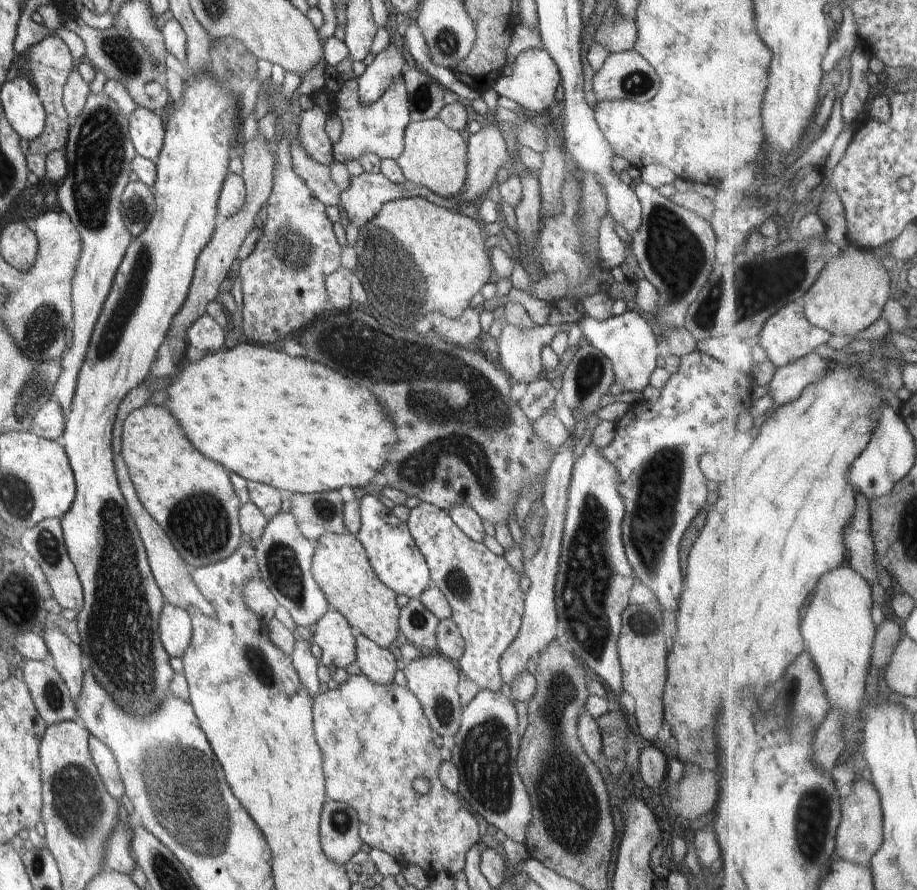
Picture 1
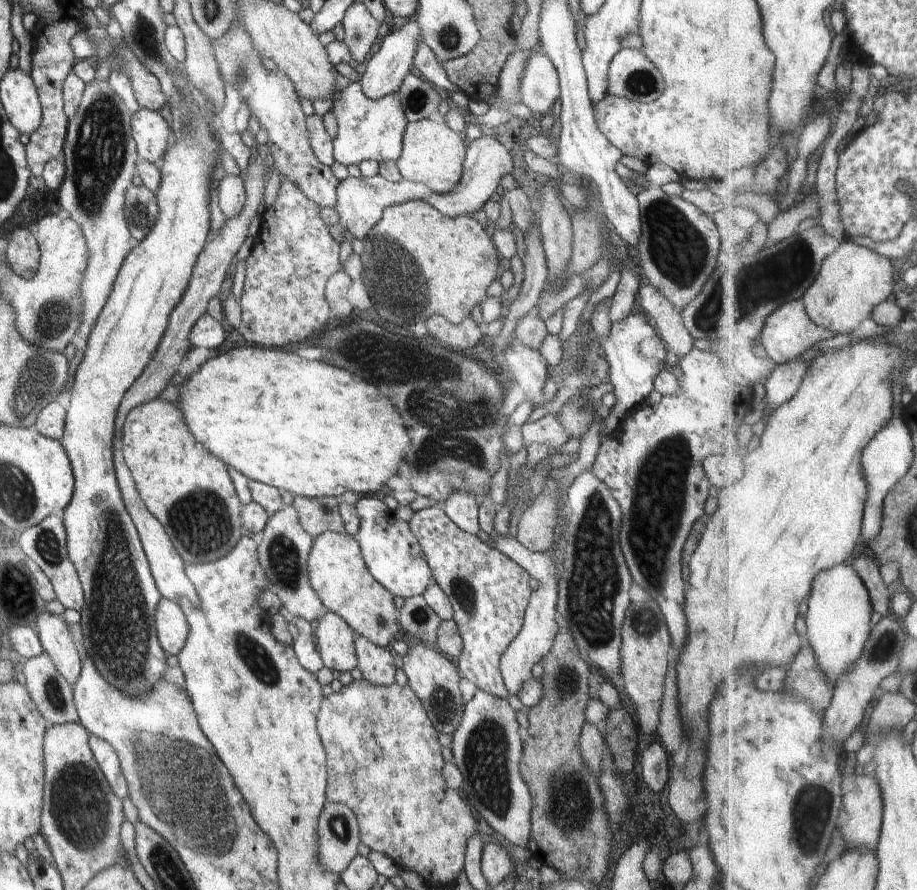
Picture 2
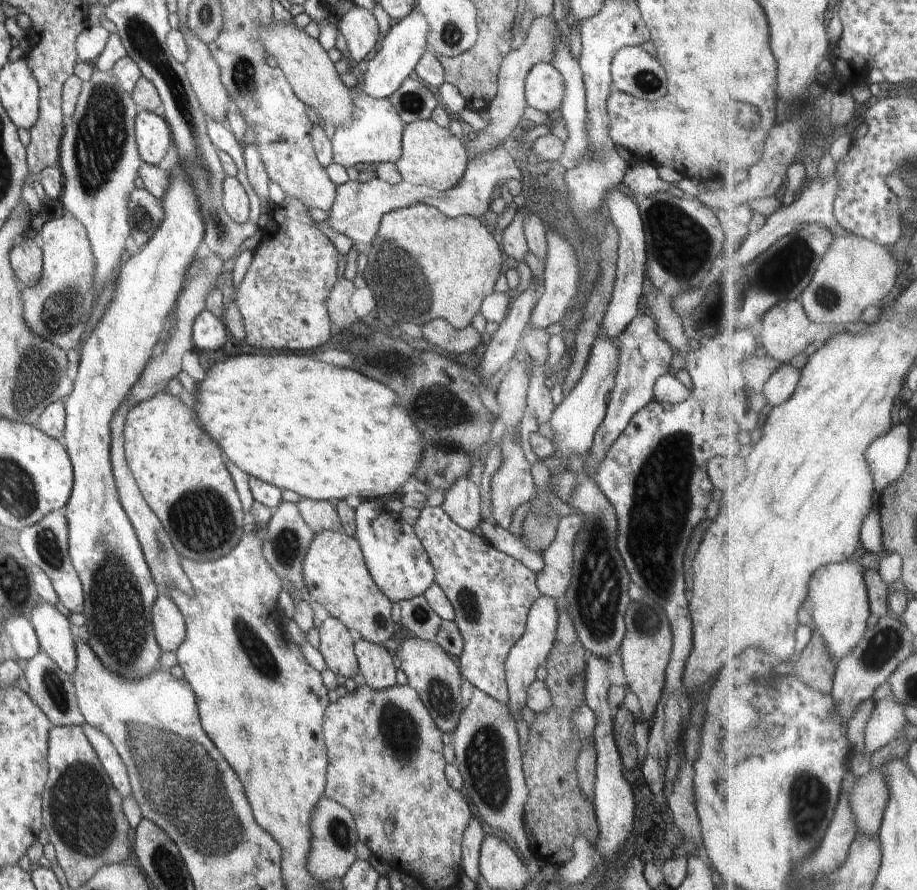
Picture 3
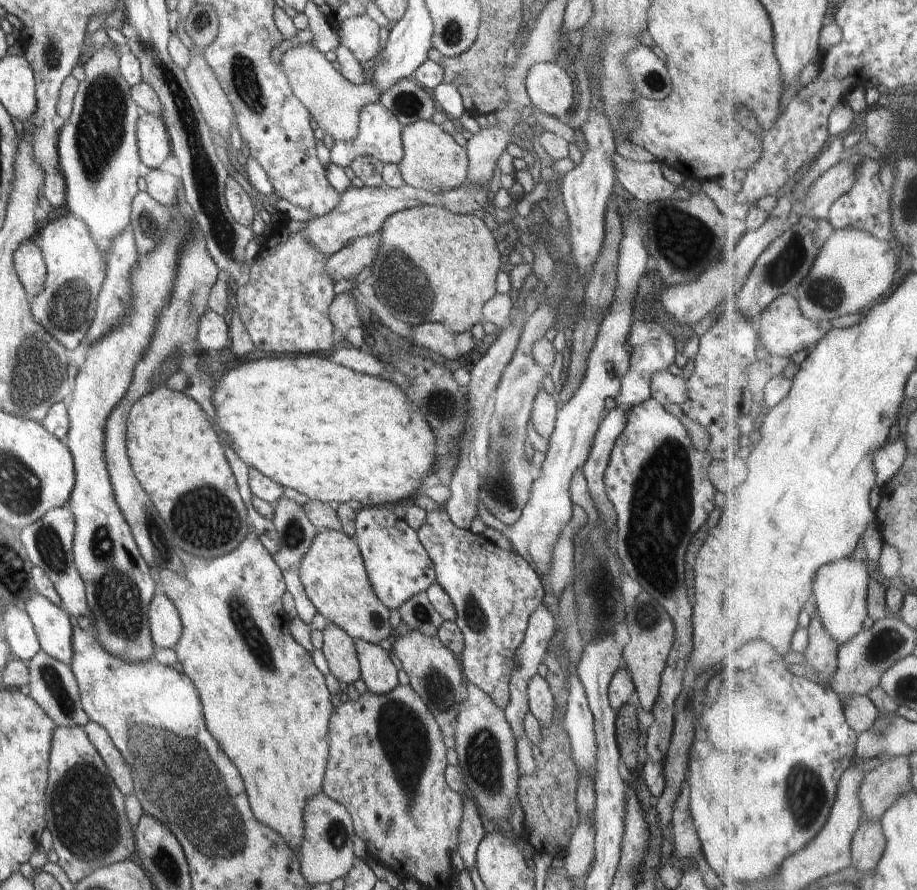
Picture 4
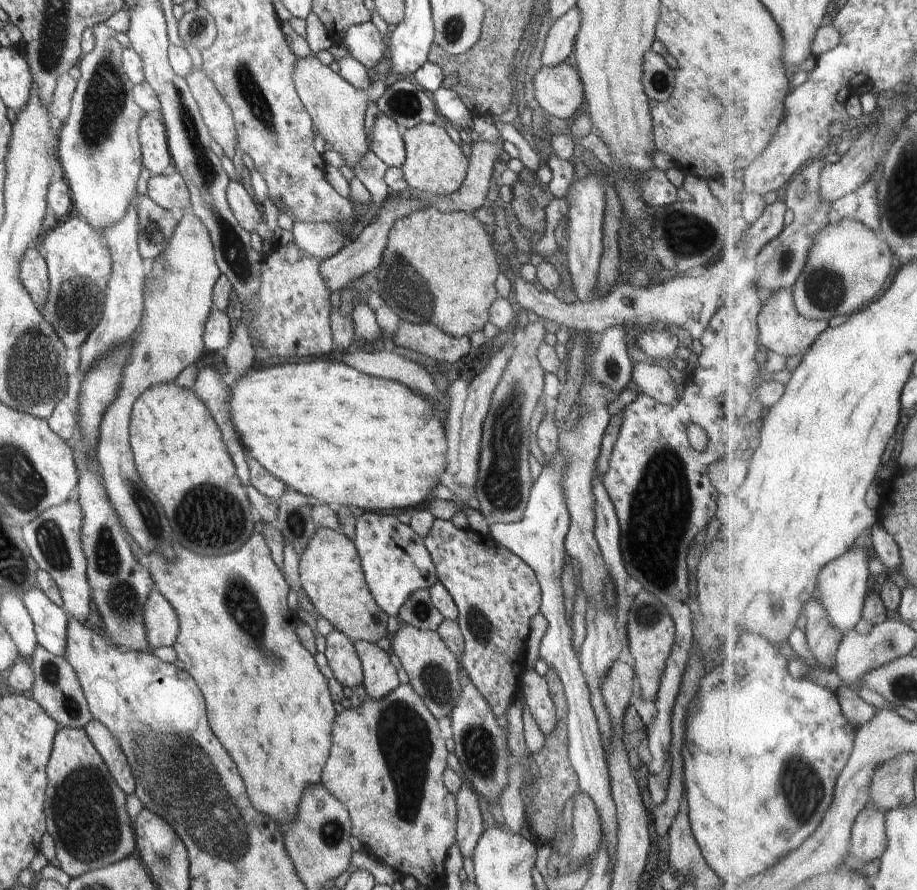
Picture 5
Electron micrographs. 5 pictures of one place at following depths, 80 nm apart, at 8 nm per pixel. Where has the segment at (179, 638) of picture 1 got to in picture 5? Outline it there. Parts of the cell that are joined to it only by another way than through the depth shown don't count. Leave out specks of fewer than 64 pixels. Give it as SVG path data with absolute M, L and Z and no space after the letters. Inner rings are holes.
M152 588L143 610L145 638L150 650L161 646L172 646L179 633L179 622L174 607Z

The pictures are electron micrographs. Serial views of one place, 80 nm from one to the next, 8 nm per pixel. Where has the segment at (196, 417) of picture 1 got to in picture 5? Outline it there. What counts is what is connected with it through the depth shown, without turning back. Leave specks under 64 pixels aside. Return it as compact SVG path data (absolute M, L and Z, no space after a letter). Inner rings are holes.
M298 362L280 364L268 368L252 368L242 375L231 388L231 417L234 428L242 441L246 453L250 453L264 469L279 478L292 490L307 496L314 496L320 503L330 505L333 502L344 506L356 506L366 513L394 513L412 508L426 507L431 500L430 490L440 484L441 476L447 465L447 438L441 420L436 416L431 404L420 393L415 393L406 385L390 379L381 379L360 372L343 362Z

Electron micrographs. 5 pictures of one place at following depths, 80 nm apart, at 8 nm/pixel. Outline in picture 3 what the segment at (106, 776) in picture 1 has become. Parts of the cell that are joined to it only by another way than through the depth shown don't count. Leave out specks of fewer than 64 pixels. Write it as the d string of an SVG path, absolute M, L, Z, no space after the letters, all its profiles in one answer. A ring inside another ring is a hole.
M84 723L81 727L95 753L98 755L102 766L108 773L115 789L121 794L122 798L133 796L127 766L112 742L110 742L110 739L88 723Z

